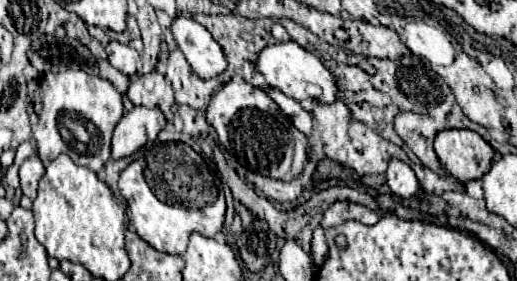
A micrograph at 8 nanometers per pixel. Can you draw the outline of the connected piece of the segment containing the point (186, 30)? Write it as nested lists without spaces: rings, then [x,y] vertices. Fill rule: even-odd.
[[[177,16],[171,32],[191,70],[201,80],[215,78],[227,70],[227,58],[223,54],[223,48],[205,26],[189,16]]]

